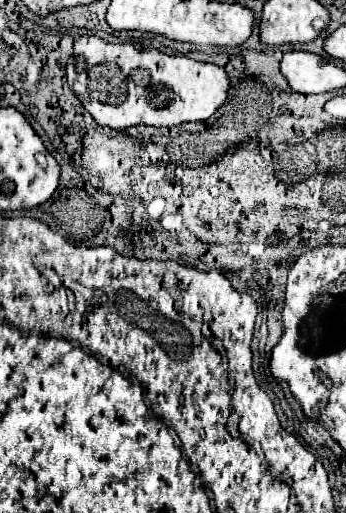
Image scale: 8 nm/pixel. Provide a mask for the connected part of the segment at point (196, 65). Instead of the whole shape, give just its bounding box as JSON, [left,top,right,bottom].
[66,35,230,131]

